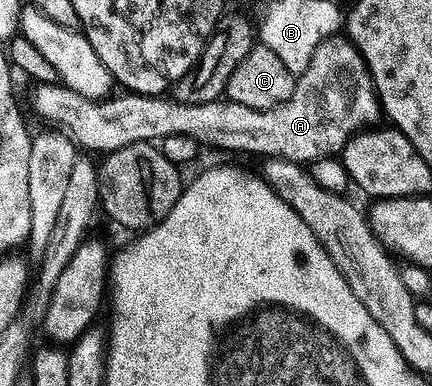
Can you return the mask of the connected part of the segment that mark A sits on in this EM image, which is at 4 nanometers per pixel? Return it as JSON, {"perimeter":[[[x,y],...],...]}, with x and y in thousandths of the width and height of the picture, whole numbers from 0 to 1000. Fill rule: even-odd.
{"perimeter":[[[764,101],[750,104],[745,114],[745,135],[752,137],[775,137],[775,161],[766,168],[766,181],[750,194],[738,210],[738,241],[720,244],[720,210],[718,197],[704,194],[690,202],[683,241],[678,249],[660,264],[657,272],[644,272],[637,282],[576,282],[572,277],[558,277],[539,267],[537,262],[514,256],[502,264],[484,267],[475,275],[447,275],[431,267],[412,267],[405,262],[387,262],[396,256],[352,256],[345,251],[326,251],[319,246],[285,246],[294,251],[269,249],[264,256],[250,256],[236,267],[222,262],[208,262],[197,256],[188,246],[178,246],[169,233],[148,225],[144,218],[93,218],[81,241],[81,282],[102,303],[109,313],[120,313],[120,326],[134,329],[139,337],[150,339],[153,350],[174,368],[185,389],[197,391],[197,386],[213,386],[220,396],[234,396],[231,402],[250,402],[271,394],[275,386],[294,383],[303,373],[326,373],[331,368],[352,370],[375,370],[382,360],[391,360],[400,350],[438,350],[438,360],[456,360],[463,378],[479,381],[479,376],[491,376],[498,386],[519,386],[525,396],[583,396],[590,407],[609,407],[606,412],[644,412],[650,417],[676,417],[690,427],[704,433],[718,433],[729,425],[731,417],[762,417],[787,404],[785,394],[801,389],[808,376],[808,363],[803,355],[813,355],[822,342],[829,339],[838,324],[859,324],[850,329],[868,329],[880,321],[882,313],[882,275],[877,267],[877,246],[868,238],[868,218],[856,205],[856,197],[843,171],[840,153],[831,142],[831,130],[819,124],[810,104],[792,101]]]}

